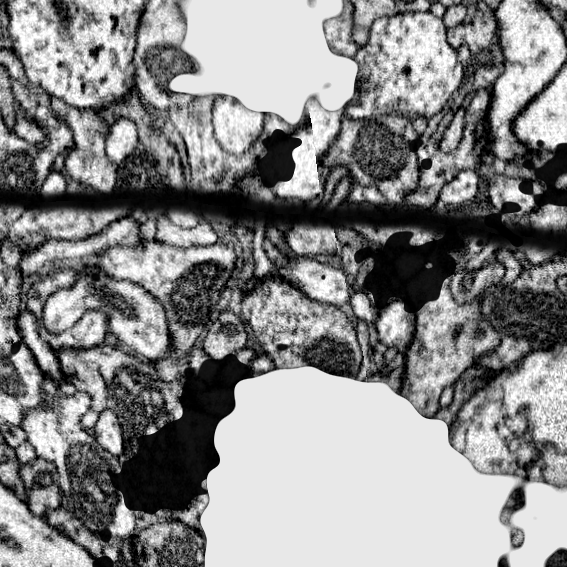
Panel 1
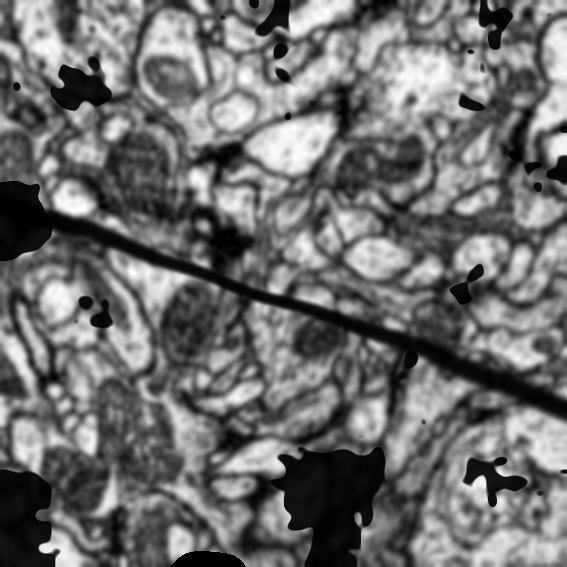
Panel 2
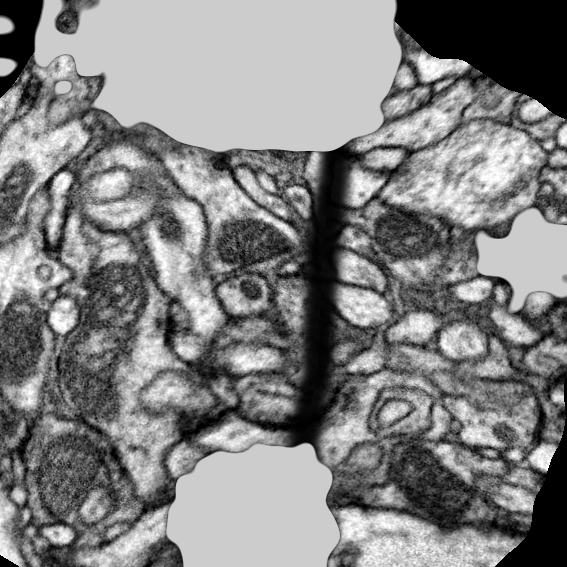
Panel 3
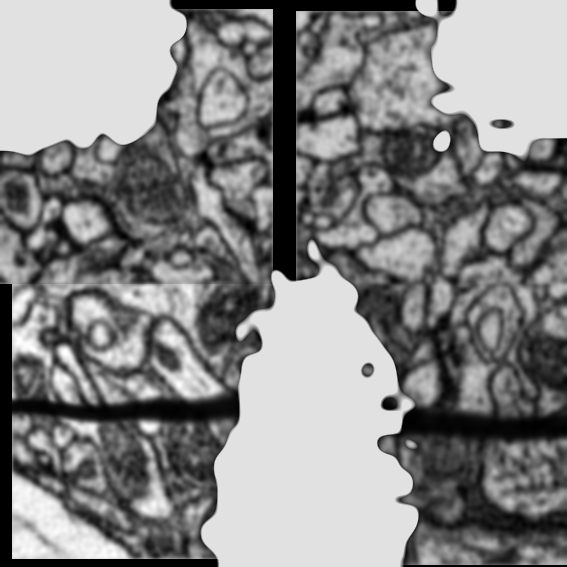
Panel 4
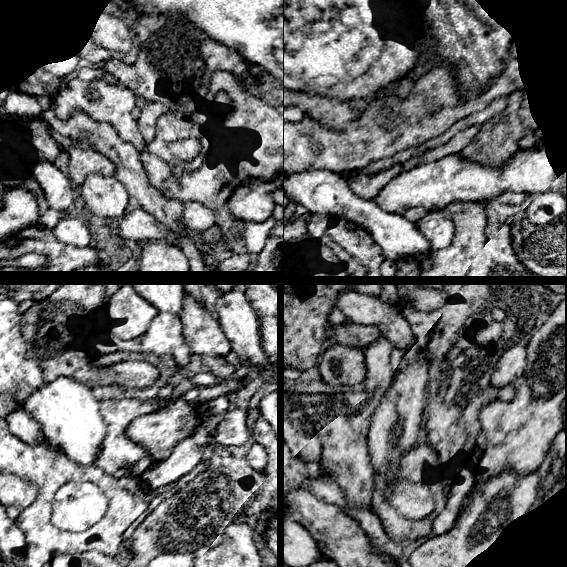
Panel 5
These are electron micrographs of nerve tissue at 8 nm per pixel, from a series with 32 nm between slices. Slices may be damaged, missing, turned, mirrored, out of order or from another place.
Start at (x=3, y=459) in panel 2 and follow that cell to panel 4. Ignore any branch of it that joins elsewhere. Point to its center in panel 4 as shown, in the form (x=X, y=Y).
(x=62, y=436)

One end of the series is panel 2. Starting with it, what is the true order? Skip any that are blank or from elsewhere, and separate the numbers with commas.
2, 1, 5, 3, 4

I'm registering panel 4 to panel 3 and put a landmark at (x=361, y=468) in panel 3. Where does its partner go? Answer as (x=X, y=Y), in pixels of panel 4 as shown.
(x=511, y=395)

